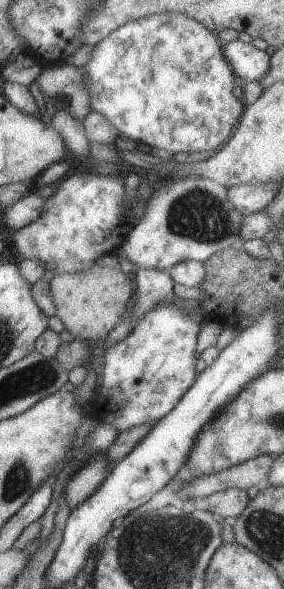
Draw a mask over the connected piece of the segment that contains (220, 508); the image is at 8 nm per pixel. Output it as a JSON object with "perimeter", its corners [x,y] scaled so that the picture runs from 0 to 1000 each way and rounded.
{"perimeter":[[[803,829],[729,844],[739,854],[739,869],[789,885],[820,885],[880,854],[866,832],[852,829]]]}

